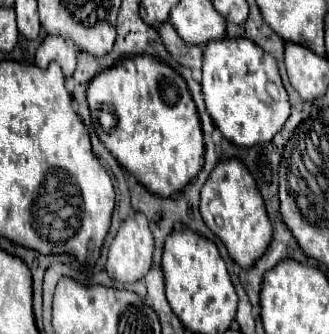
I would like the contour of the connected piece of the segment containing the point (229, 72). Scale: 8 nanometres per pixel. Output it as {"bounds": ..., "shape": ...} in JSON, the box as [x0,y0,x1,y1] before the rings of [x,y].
{"bounds":[203,39,289,147],"shape":[[[223,39],[209,41],[203,55],[203,99],[211,119],[227,141],[239,147],[253,147],[257,143],[267,143],[279,133],[289,119],[289,95],[281,83],[277,63],[261,47],[255,47],[249,39]]]}

